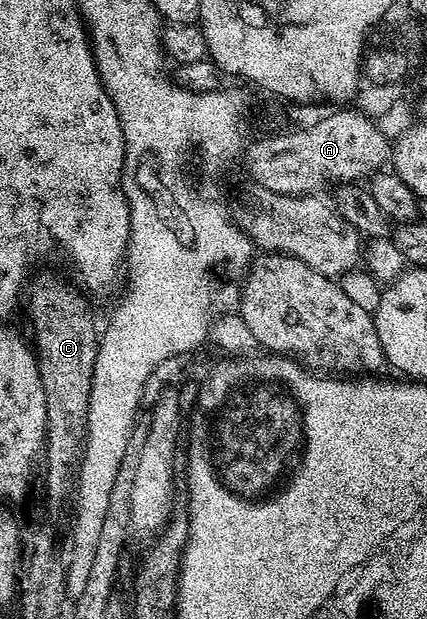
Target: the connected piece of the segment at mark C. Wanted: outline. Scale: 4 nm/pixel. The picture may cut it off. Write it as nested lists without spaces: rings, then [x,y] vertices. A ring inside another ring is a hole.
[[[38,276],[33,277],[32,283],[28,288],[28,296],[30,292],[30,324],[34,327],[34,340],[32,336],[32,344],[36,349],[36,355],[38,358],[38,369],[40,370],[40,382],[44,386],[44,402],[46,403],[46,442],[44,445],[44,464],[46,460],[46,496],[50,499],[50,504],[54,508],[58,508],[66,500],[66,495],[71,495],[72,485],[76,480],[76,469],[79,467],[82,453],[84,451],[84,445],[86,442],[86,423],[88,422],[88,394],[90,393],[90,387],[92,386],[92,370],[94,369],[94,363],[96,362],[96,354],[98,353],[98,342],[100,339],[99,329],[94,329],[94,320],[90,317],[90,308],[86,305],[87,297],[83,295],[81,291],[77,292],[70,284],[65,284],[62,280],[57,280],[54,276]]]

